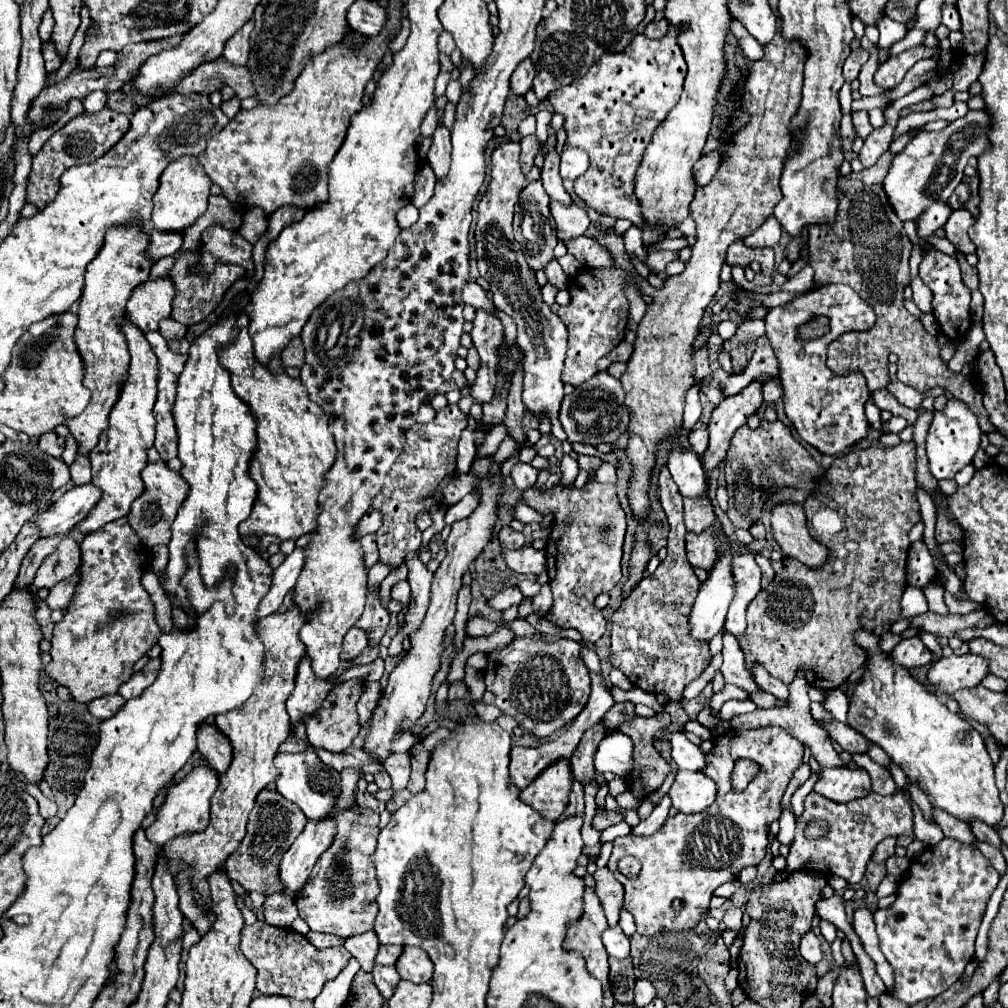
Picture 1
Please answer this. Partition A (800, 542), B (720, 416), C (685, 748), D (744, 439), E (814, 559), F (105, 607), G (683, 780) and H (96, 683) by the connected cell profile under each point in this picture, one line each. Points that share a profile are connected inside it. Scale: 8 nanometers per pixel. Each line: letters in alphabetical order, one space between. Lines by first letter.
A E
B
C
D
F H
G

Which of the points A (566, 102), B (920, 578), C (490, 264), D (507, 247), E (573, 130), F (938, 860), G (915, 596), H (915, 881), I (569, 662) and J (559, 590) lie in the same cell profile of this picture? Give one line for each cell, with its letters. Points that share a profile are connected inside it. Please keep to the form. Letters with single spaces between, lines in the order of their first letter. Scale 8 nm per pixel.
A E
B
C D
F H
G
I
J

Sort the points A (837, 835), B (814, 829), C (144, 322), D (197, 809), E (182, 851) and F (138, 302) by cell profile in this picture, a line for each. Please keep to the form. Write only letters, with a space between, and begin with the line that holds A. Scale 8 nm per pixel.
A
B
C F
D
E

